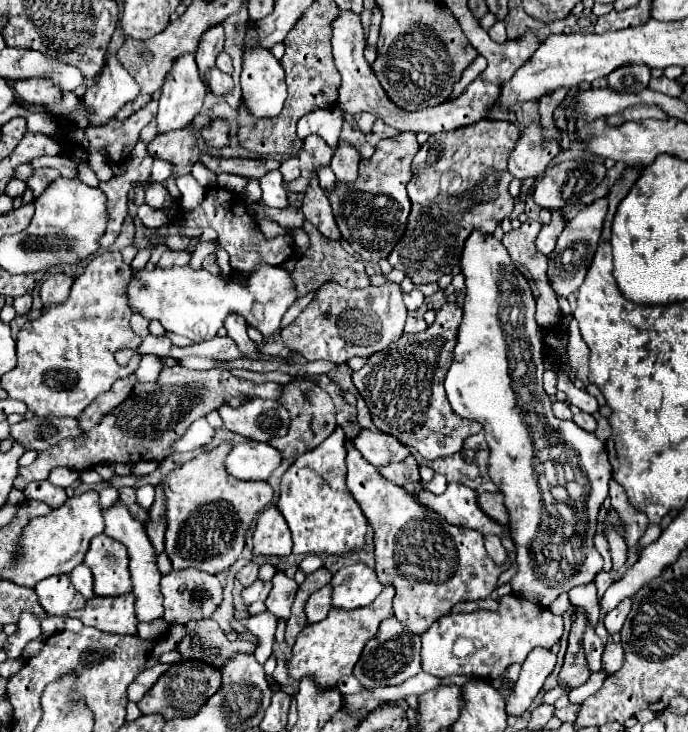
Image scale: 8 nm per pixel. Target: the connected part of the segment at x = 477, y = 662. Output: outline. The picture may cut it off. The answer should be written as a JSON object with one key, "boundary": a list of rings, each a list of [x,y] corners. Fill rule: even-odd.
{"boundary":[[[505,595],[497,611],[477,609],[473,613],[449,613],[437,619],[423,635],[423,671],[435,677],[477,675],[481,679],[497,679],[511,663],[523,663],[535,647],[551,649],[563,633],[563,619],[547,607],[537,607],[517,595]]]}

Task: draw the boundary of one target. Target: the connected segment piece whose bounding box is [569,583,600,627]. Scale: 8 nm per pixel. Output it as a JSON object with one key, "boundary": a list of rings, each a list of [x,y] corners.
{"boundary":[[[587,583],[587,585],[573,587],[573,589],[569,591],[569,599],[571,599],[571,605],[583,607],[583,609],[587,611],[591,627],[597,627],[597,621],[599,621],[600,618],[600,607],[595,583]]]}

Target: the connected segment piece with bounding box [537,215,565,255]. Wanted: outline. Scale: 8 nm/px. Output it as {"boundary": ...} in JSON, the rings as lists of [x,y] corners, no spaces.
{"boundary":[[[553,215],[551,223],[549,225],[543,225],[543,229],[541,229],[539,237],[537,237],[537,249],[543,255],[549,255],[555,249],[557,237],[561,235],[563,229],[565,229],[565,219],[561,215]]]}

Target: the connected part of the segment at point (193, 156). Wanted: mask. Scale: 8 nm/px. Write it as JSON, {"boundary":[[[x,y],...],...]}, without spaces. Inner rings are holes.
{"boundary":[[[187,125],[179,131],[169,131],[163,135],[157,135],[149,147],[153,157],[167,159],[175,165],[173,177],[189,173],[191,165],[199,159],[199,147],[197,147],[197,129],[193,125]]]}

